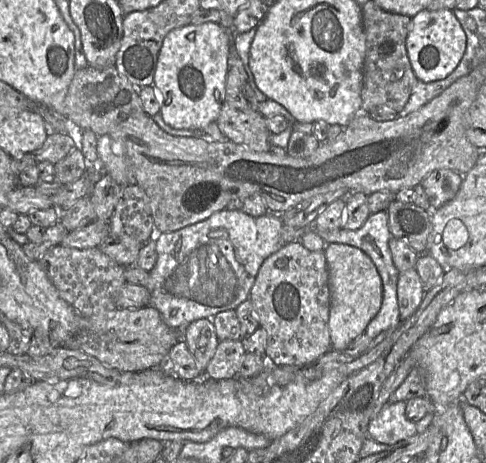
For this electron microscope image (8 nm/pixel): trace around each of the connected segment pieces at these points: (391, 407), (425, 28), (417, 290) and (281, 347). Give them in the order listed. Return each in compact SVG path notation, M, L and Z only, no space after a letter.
M406 401L387 402L370 421L369 437L393 445L416 434L416 423L406 417L405 410Z
M421 10L412 18L406 47L410 64L419 81L433 82L446 78L458 66L466 45L466 34L452 10Z
M416 268L399 272L397 299L401 321L407 320L419 308L425 291Z
M299 241L286 244L262 263L249 300L259 327L267 335L264 357L269 366L305 366L332 349L329 275L324 250L309 251Z

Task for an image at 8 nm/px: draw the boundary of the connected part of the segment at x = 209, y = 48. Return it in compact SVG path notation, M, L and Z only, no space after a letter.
M215 22L188 24L164 38L154 73L164 122L175 129L200 130L216 122L225 100L228 59L232 51L231 30Z

